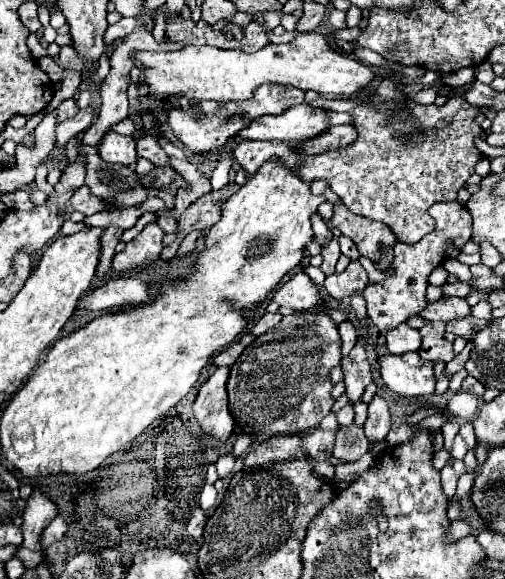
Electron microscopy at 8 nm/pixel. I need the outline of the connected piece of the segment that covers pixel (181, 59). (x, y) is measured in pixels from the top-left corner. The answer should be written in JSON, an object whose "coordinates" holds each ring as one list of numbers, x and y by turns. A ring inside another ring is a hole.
{"coordinates":[[302,33,290,43,266,45,256,53,242,51,224,51,218,47,184,47,180,51,150,53,138,51,136,55,146,71,144,81,150,85,152,93,158,95,176,95,176,97,194,97,214,99,214,101,240,101,250,99,254,91,264,83,294,85,302,91,316,91,320,95,338,95,350,97,358,89,366,87,374,79,374,71,364,63,350,59,336,51,324,33]]}

